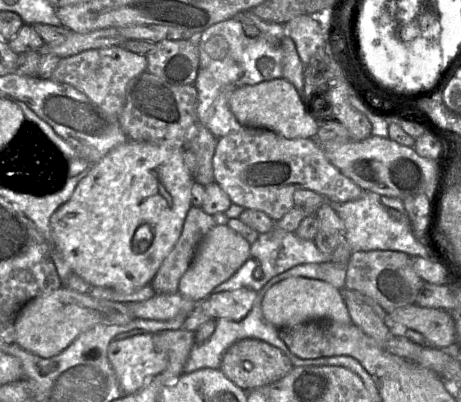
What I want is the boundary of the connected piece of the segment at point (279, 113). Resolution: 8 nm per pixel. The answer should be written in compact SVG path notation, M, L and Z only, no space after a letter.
M284 78L235 89L230 95L229 107L243 127L268 129L288 139L316 139L320 126L305 110L297 89Z

